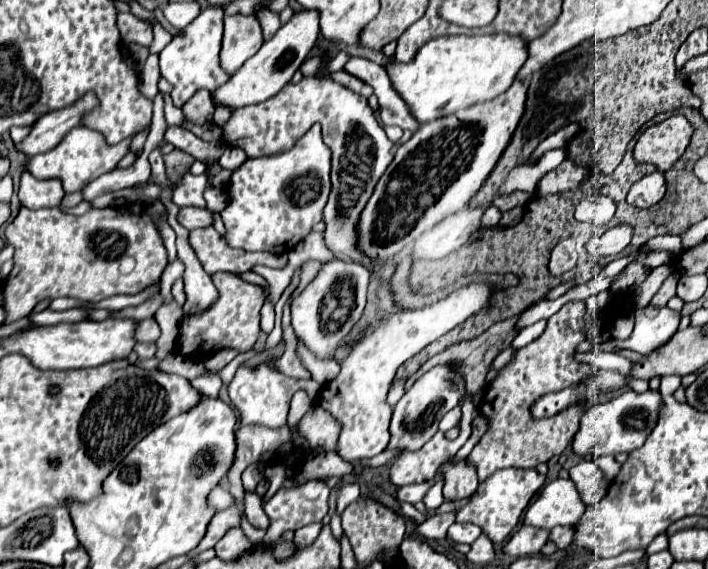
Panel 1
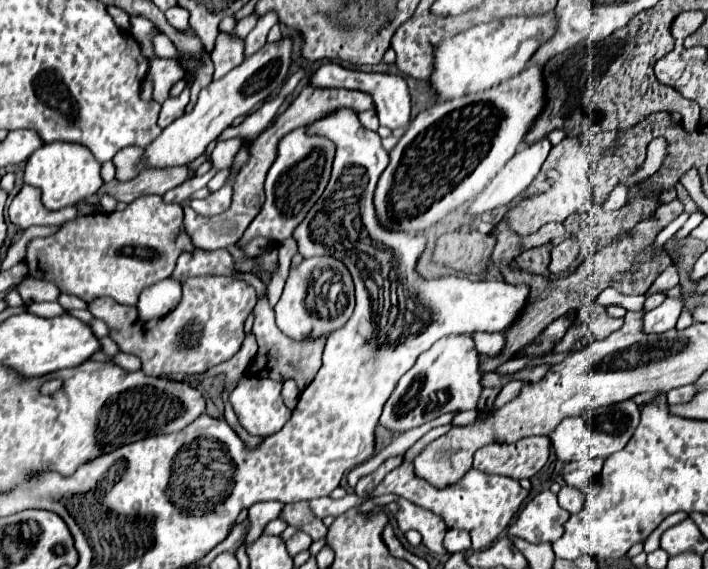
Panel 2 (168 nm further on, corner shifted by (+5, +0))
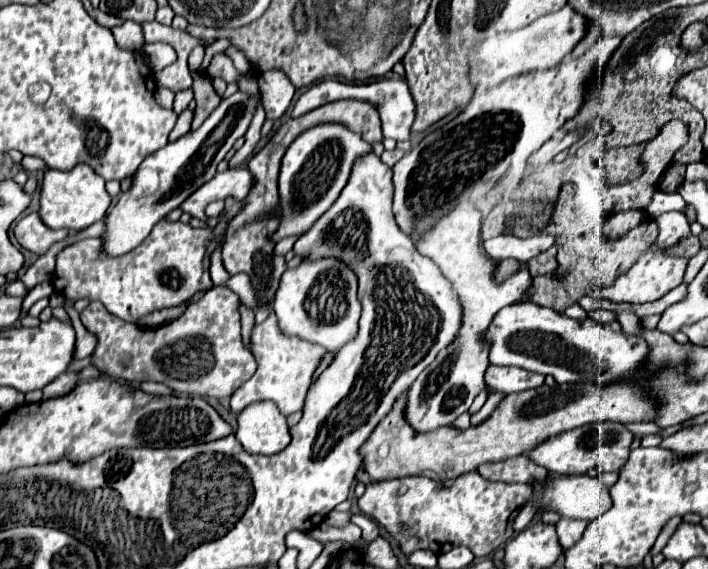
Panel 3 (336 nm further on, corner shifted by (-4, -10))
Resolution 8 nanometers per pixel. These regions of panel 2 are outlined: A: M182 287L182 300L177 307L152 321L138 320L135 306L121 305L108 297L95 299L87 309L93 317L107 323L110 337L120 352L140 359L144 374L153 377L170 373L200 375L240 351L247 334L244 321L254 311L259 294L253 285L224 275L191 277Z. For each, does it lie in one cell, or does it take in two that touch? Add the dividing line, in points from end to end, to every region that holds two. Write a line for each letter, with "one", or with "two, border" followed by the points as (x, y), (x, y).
A: one

